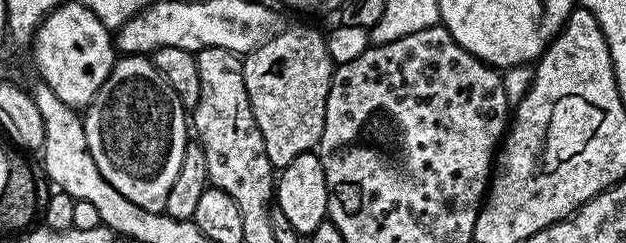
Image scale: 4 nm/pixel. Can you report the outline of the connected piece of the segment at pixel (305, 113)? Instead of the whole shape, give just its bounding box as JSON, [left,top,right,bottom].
[243,27,335,168]

